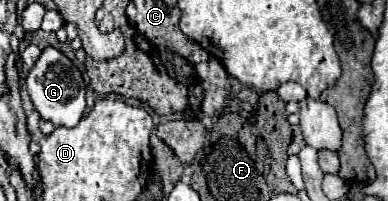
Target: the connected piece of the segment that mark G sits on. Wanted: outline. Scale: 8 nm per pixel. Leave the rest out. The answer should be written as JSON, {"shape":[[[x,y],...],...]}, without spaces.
{"shape":[[[47,45],[33,69],[27,75],[25,89],[45,121],[51,121],[55,127],[75,127],[85,111],[85,83],[79,69],[73,65],[69,57],[65,57],[59,49]]]}

